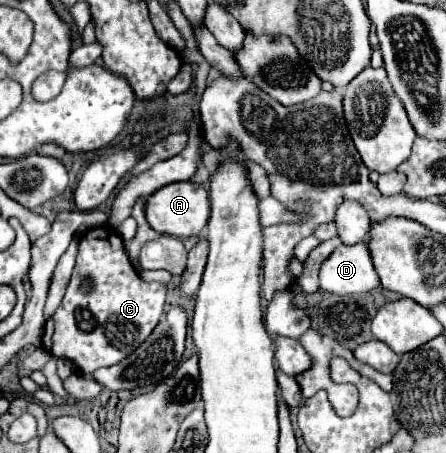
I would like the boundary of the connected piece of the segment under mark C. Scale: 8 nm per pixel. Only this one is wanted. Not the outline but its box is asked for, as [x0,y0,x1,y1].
[45,228,165,376]

